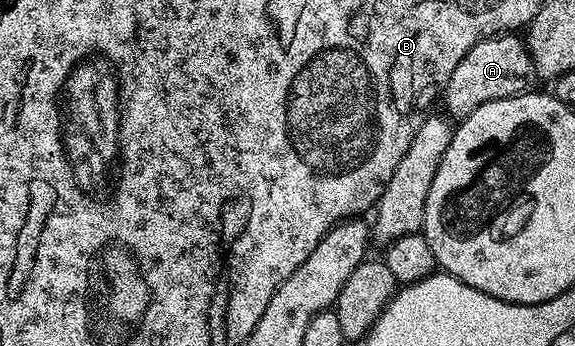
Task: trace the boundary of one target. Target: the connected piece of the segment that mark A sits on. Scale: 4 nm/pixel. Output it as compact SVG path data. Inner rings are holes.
M508 32L484 39L476 43L476 47L472 47L472 51L468 51L468 55L460 59L460 63L456 63L456 71L452 71L444 87L447 109L445 112L454 119L472 115L472 111L476 111L476 107L484 103L514 97L523 92L529 86L526 84L529 83L530 77L534 76L534 58L521 36Z

